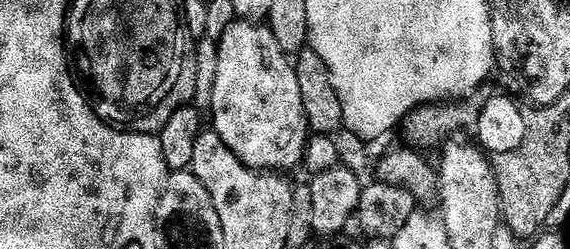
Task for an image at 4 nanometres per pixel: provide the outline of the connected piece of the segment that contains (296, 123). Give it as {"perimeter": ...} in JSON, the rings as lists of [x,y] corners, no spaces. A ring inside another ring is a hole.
{"perimeter":[[[235,21],[219,40],[220,67],[214,76],[210,91],[210,105],[214,123],[212,129],[221,137],[223,143],[251,170],[282,171],[303,162],[310,129],[304,115],[301,90],[297,83],[295,70],[288,66],[281,73],[269,67],[262,45],[262,37],[248,21]]]}

